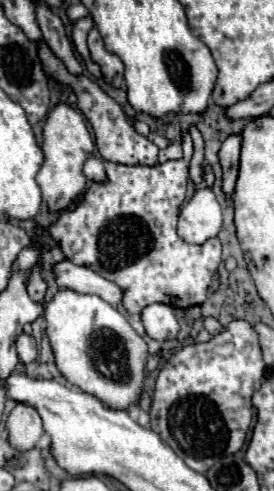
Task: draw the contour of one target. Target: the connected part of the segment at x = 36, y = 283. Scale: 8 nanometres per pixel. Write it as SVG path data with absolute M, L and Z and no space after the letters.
M36 265L34 271L32 271L32 277L30 277L30 281L28 281L28 293L30 293L32 301L42 303L42 299L44 299L44 291L46 291L46 283L44 283L44 279L42 279L40 265Z

